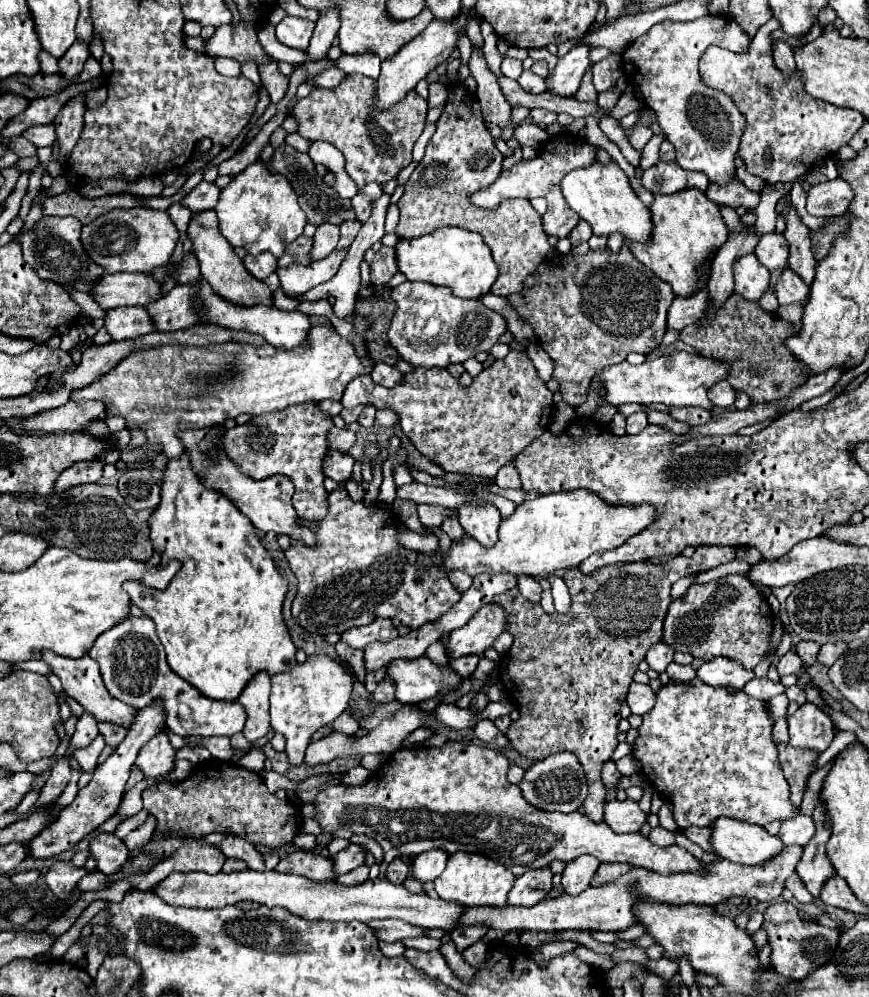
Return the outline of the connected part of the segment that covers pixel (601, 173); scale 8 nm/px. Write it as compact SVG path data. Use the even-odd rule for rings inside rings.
M615 160L609 164L595 162L587 168L579 168L569 172L561 180L561 190L569 206L591 224L593 234L597 236L609 236L613 232L621 232L625 236L625 244L631 240L645 242L651 238L651 212L649 208L637 198L637 194L631 190L627 174L619 168Z

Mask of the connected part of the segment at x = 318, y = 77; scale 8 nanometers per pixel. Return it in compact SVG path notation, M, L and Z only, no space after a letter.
M327 68L323 70L321 74L315 74L315 76L309 76L307 82L313 86L313 88L325 88L325 90L333 90L335 86L341 84L341 80L345 78L347 74L341 72L339 68Z

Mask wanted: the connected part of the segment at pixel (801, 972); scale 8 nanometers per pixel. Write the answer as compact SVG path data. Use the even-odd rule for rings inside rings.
M791 902L771 904L765 912L763 928L767 930L769 942L773 946L773 952L771 952L773 970L795 980L803 980L803 976L809 976L813 972L813 966L821 968L823 964L827 964L835 948L839 946L839 934L841 934L837 928L833 930L811 920L801 920L797 908Z

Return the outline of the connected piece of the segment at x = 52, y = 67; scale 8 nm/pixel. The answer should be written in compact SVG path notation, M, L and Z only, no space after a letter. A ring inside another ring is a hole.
M45 50L39 54L39 62L41 62L41 72L43 72L43 74L53 74L53 72L59 72L57 60L55 60L55 58L51 58L51 54L47 54Z

